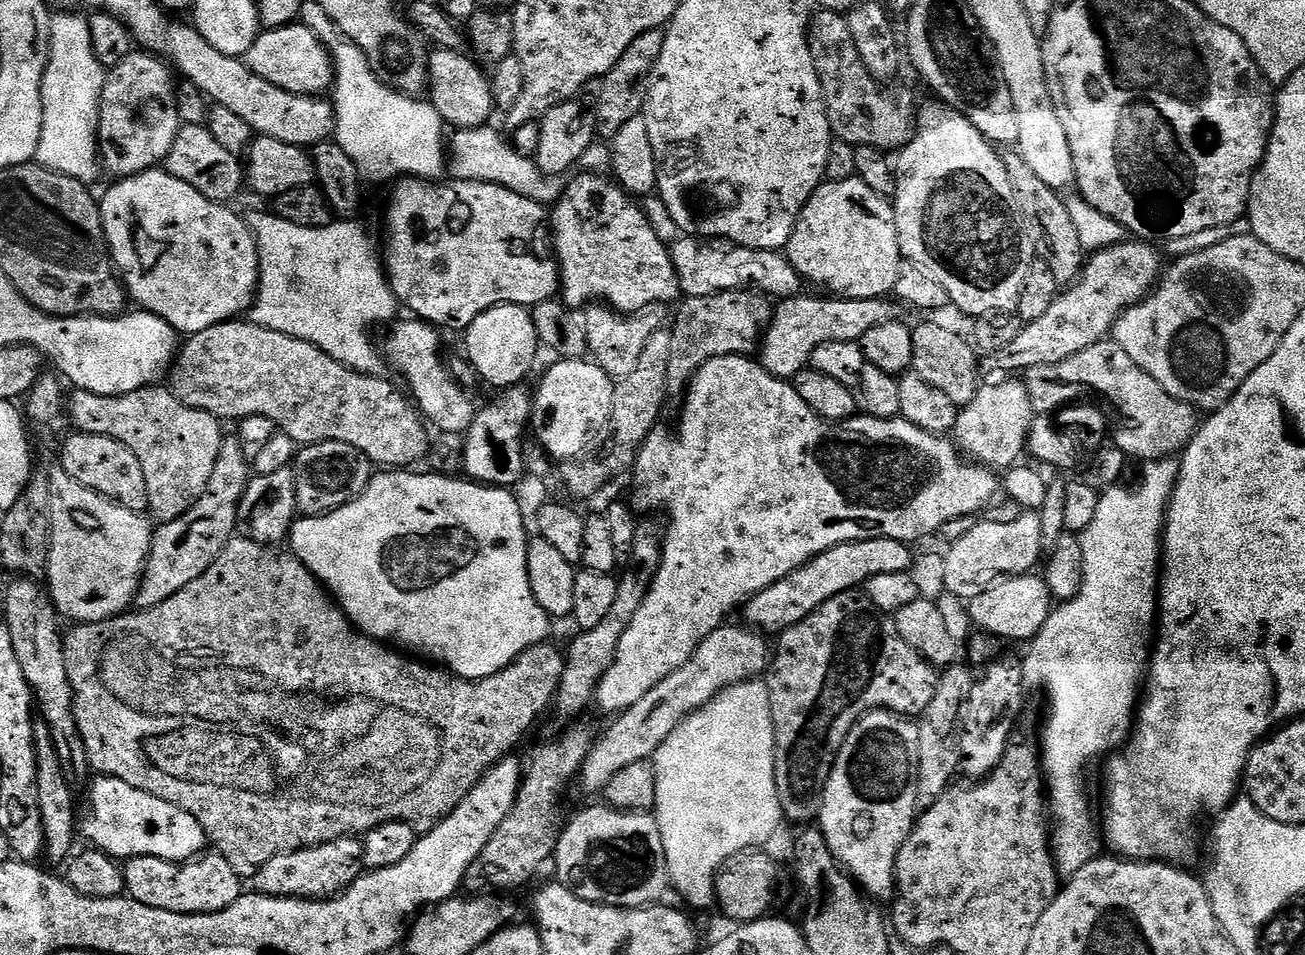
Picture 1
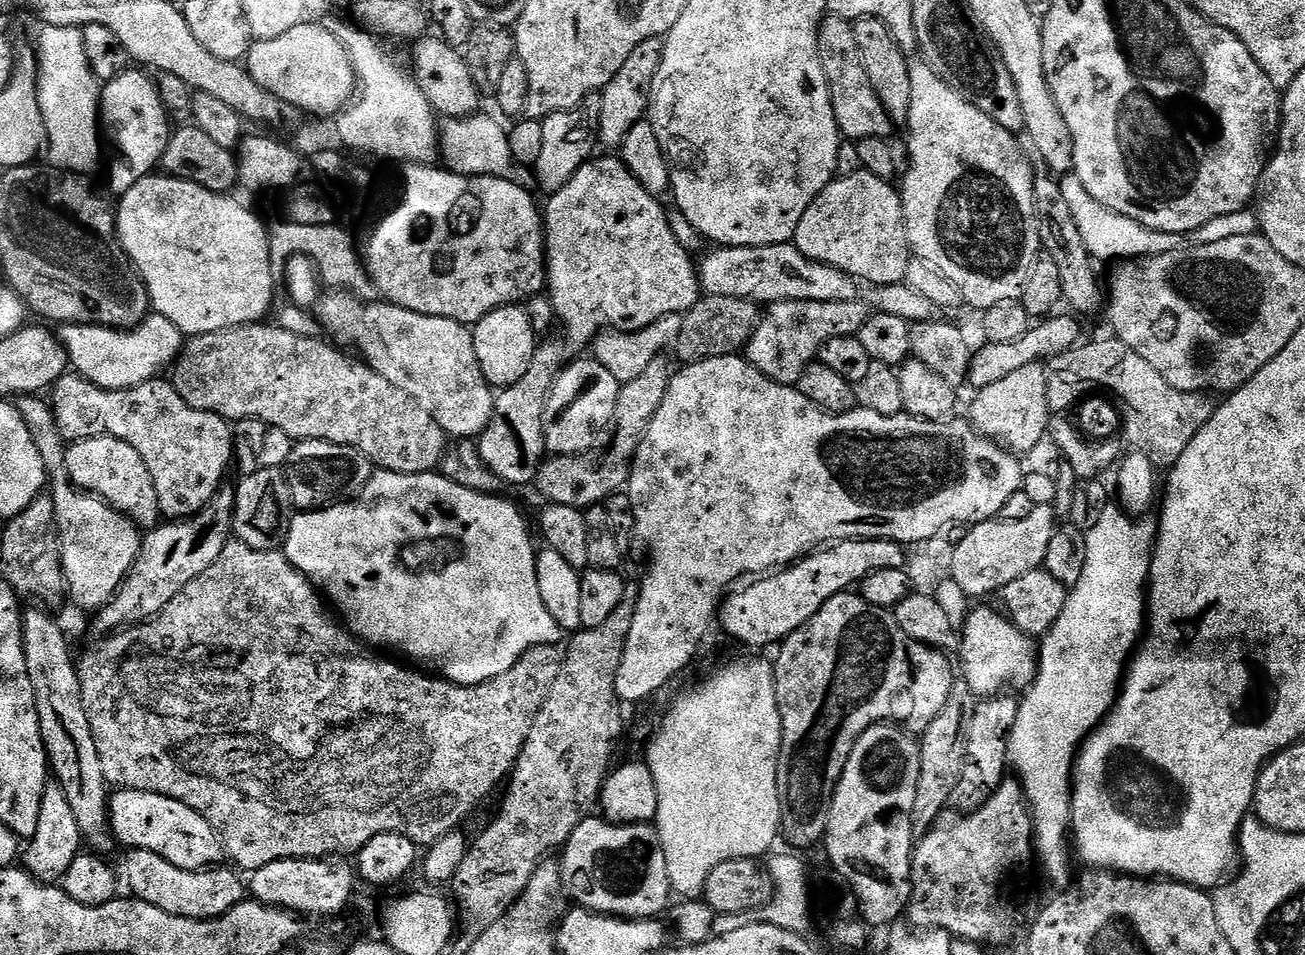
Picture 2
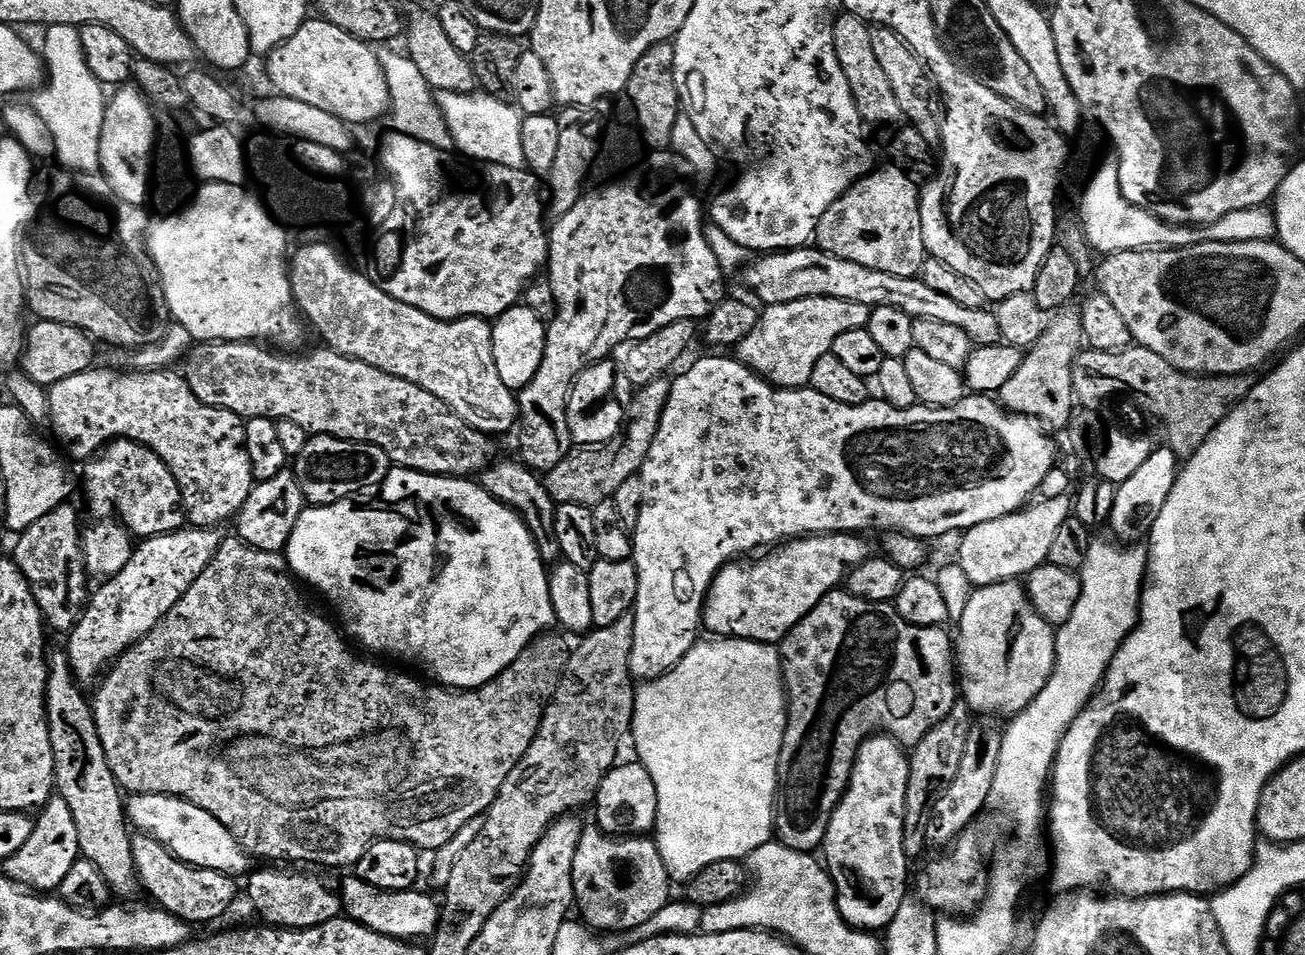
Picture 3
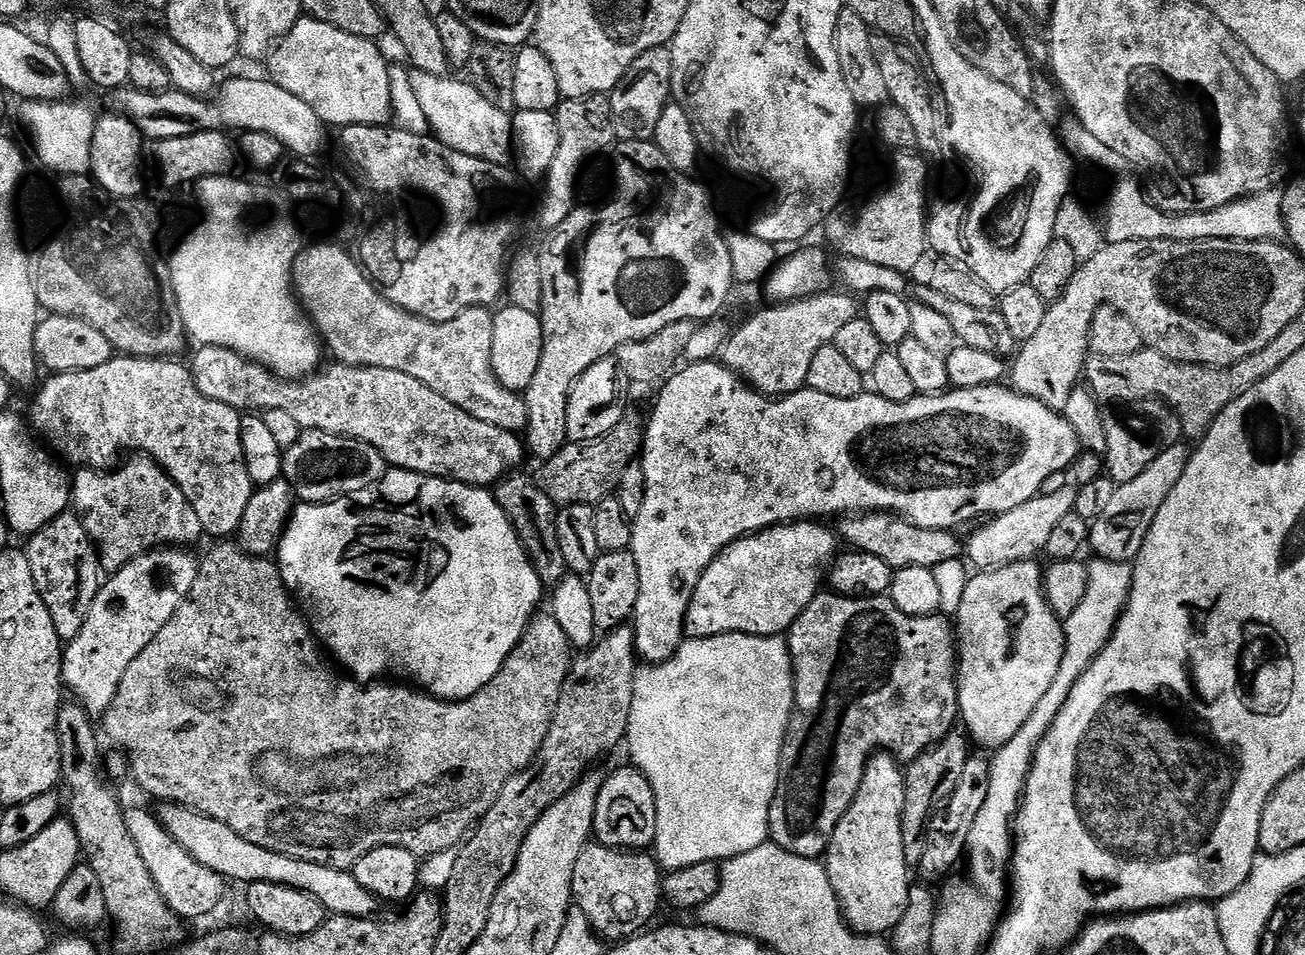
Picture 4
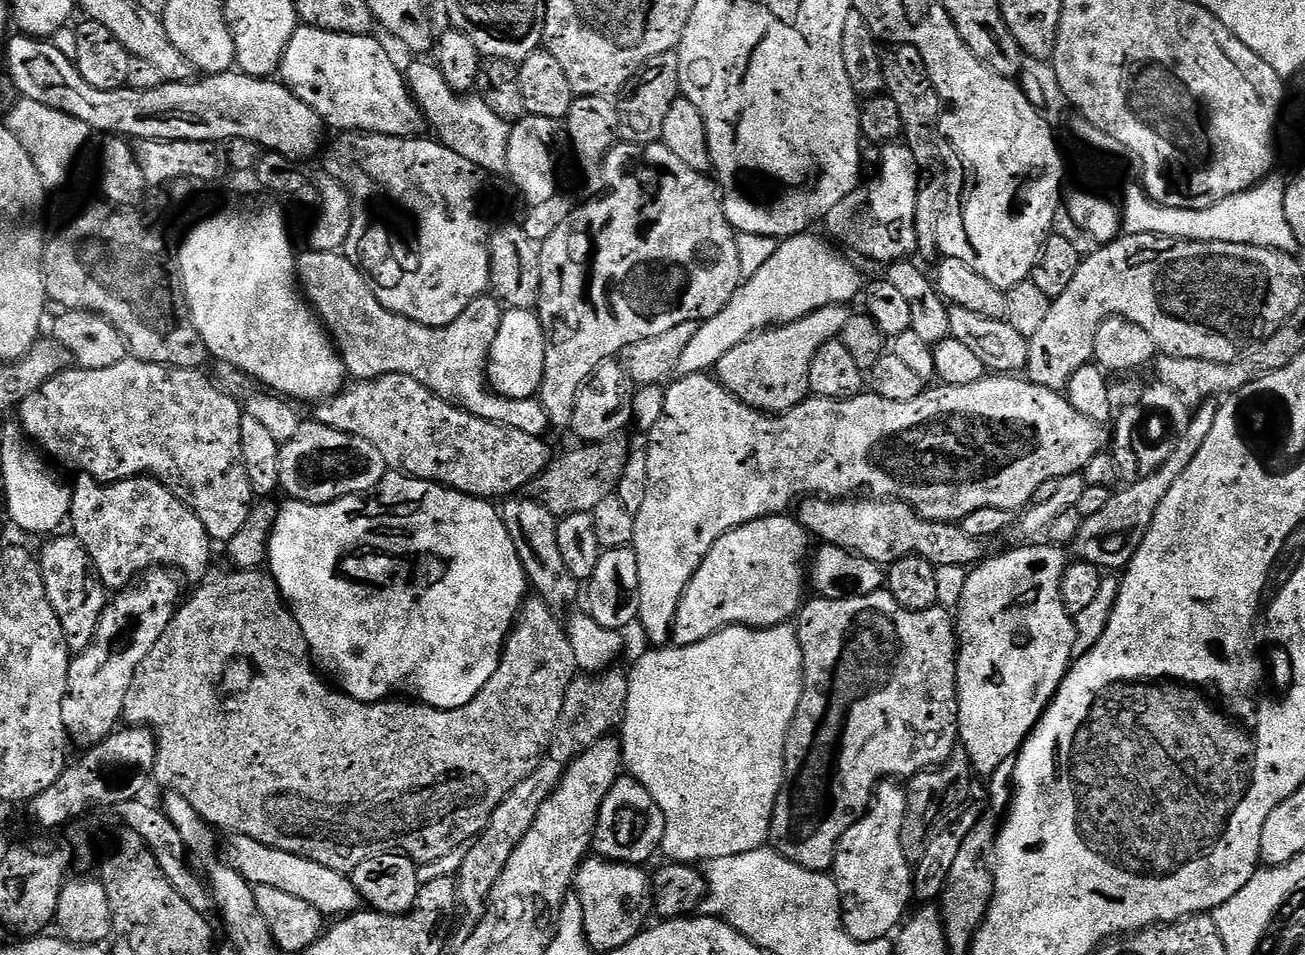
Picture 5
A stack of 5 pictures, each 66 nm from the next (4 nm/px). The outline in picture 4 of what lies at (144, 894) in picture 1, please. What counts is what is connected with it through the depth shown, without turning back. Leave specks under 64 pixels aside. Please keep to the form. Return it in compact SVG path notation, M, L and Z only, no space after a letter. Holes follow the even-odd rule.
M124 808L126 830L130 830L130 838L134 838L134 846L138 846L138 854L142 862L146 862L146 870L150 870L150 878L154 878L154 886L158 886L158 894L172 910L185 922L200 920L208 916L224 900L224 877L218 875L210 866L202 866L178 842L174 842L171 834L165 830L155 815L152 816L144 808Z

